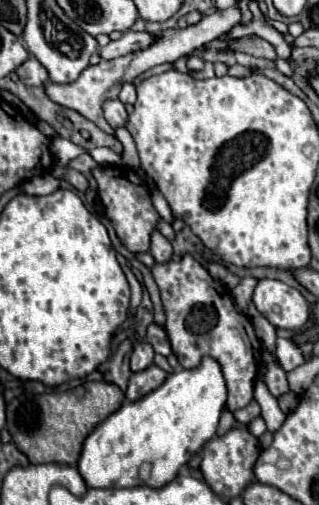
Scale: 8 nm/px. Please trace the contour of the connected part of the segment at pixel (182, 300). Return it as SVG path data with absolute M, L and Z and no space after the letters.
M183 254L179 260L155 264L151 274L161 292L167 314L165 330L179 364L187 370L193 370L201 364L201 358L215 358L227 382L225 410L233 412L247 406L253 398L251 380L255 378L257 366L261 362L263 346L255 336L249 318L235 310L229 290L221 282L213 280L201 262L197 262L191 254Z

